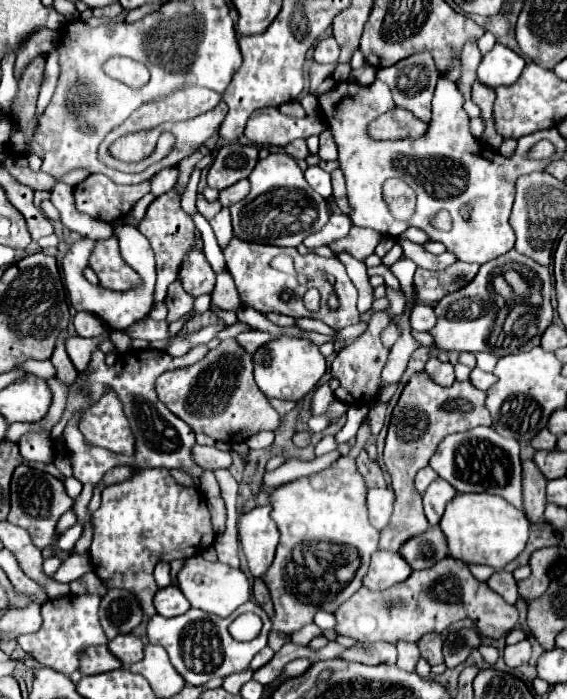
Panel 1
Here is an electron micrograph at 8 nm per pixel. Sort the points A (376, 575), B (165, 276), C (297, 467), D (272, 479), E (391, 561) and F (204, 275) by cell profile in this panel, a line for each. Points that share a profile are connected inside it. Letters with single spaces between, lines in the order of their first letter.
A E
B
C D
F

